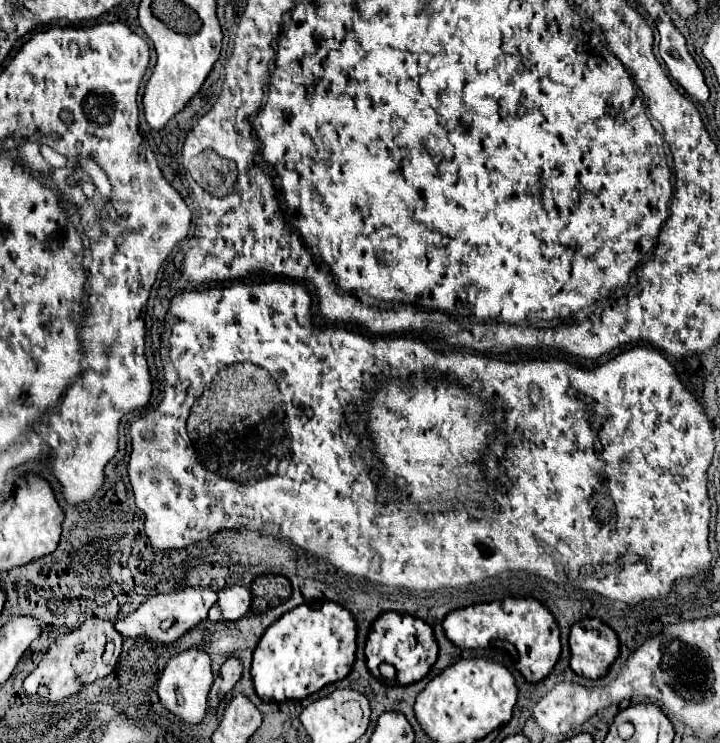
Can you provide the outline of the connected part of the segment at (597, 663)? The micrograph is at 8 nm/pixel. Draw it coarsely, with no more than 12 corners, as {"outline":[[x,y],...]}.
{"outline":[[599,619],[571,627],[571,669],[607,675],[619,641]]}

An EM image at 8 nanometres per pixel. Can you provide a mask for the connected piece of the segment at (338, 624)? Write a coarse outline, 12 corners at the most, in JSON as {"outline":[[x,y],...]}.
{"outline":[[305,603],[267,629],[251,675],[267,703],[345,679],[353,615]]}

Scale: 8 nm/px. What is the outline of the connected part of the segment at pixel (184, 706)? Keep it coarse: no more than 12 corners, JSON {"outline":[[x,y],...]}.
{"outline":[[187,649],[159,679],[161,705],[183,723],[207,713],[209,655]]}

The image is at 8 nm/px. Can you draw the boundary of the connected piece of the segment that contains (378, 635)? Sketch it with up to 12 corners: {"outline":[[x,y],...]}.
{"outline":[[383,613],[369,629],[365,659],[397,669],[395,683],[423,679],[437,661],[425,621]]}

